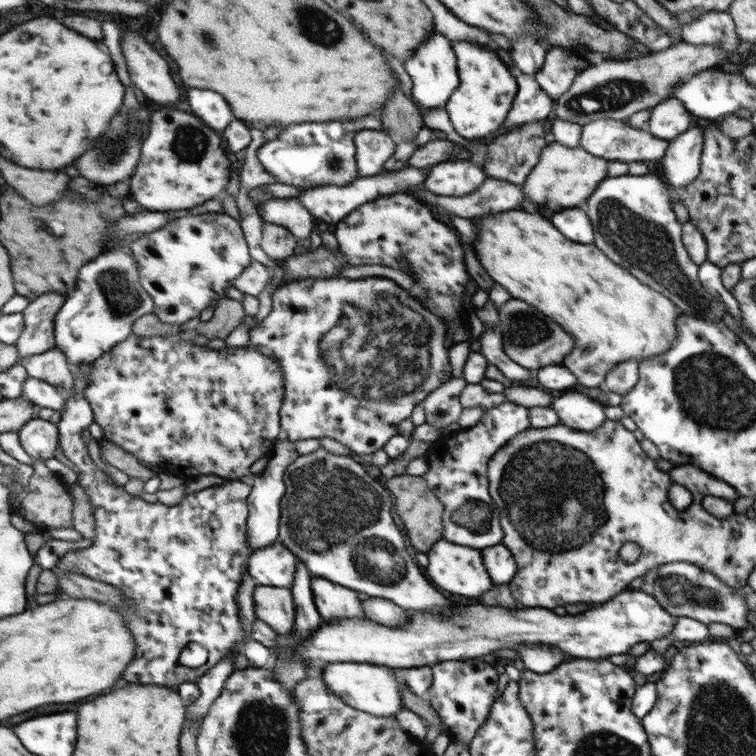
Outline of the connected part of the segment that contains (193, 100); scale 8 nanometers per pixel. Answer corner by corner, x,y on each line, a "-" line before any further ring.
189,88
187,106
193,114
197,114
197,118
201,118
213,130
223,130
233,120
227,102
211,90

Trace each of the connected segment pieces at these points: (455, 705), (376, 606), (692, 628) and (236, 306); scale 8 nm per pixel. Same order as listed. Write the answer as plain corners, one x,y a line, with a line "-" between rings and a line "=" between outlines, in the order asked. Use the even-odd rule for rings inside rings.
481,658
441,661
431,666
431,670
432,684
425,699
445,726
451,740
467,745
477,728
485,722
489,706
495,700
497,672
=
358,596
360,600
365,600
362,604
364,616
373,622
381,623
383,626
401,626
408,619
408,611
399,608
386,598
377,598
376,596
=
674,617
674,627
667,637
653,641
649,644
649,650
661,652
677,641
701,642
708,638
706,625
692,618
=
227,297
221,298
216,302
207,326
207,332
213,334
212,341
223,341
233,328
243,322
244,317
241,302

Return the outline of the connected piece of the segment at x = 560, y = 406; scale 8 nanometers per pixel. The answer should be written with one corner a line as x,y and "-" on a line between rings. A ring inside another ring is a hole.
567,392
553,398
551,408
557,412
558,423
569,426
573,430
591,432
606,420
603,405
587,398
579,392

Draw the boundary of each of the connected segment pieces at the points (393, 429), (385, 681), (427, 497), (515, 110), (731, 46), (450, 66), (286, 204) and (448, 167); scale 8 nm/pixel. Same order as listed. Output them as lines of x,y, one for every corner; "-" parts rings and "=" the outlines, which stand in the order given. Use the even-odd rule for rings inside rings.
334,276
327,279
289,280
276,287
272,292
271,300
272,309
260,323
248,330
248,342
244,347
259,351
261,355
268,355
269,359
275,361
279,368
283,369
283,397
279,407
279,424
281,424
281,431
285,432
285,437
293,443
303,439
327,437
347,446
357,456
374,453
382,449
388,439
397,434
397,425
410,418
411,411
416,404
419,405
431,391
452,378
447,352
453,342
446,339
446,328
442,320
429,309
422,307
422,304
410,296
407,290
399,287
390,279
384,277
347,279
=
360,662
327,663
321,668
320,677
325,686
350,707
375,716
395,716
403,710
398,684
403,681
396,671
386,666
361,664
=
403,474
386,479
385,483
389,492
393,494
393,498
397,500
397,514
404,524
411,546
417,552
427,552
431,548
431,544
443,536
442,513
444,512
444,504
437,500
432,490
429,490
427,482
422,476
=
518,72
516,76
518,82
518,92
514,98
511,108
508,110
507,120
503,122
497,134
503,134
511,130
514,126
543,120
551,112
555,104
554,100
548,97
535,82
534,75
526,75
=
707,11
692,22
682,25
680,38
687,44
718,44
723,60
740,50
735,23
727,12
=
436,30
428,34
427,40
403,63
403,66
411,79
413,104
417,106
421,118
422,113
419,106
423,108
443,107
449,95
458,85
456,56
450,40
447,40
447,38
439,34
=
296,197
269,198
260,204
258,215
264,223
284,226
296,240
309,237
310,229
316,226
316,220
299,204
=
441,162
437,166
430,166
423,178
423,187
436,195
465,196
473,192
485,174
471,162

